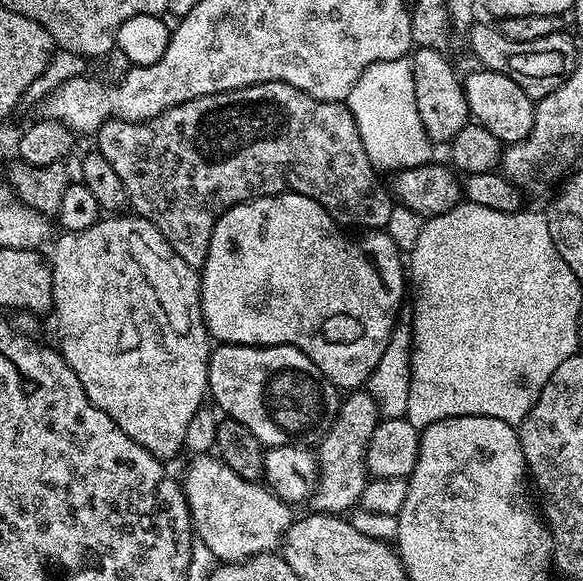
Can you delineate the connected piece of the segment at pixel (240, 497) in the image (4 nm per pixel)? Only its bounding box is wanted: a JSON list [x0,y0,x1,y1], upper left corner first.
[181,453,293,563]

